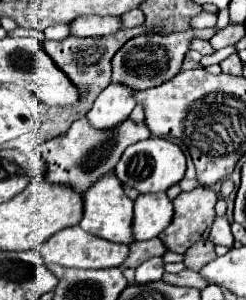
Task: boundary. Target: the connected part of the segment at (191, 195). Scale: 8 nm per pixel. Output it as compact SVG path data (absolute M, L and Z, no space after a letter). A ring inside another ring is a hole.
M195 187L173 199L175 215L171 225L159 235L169 251L185 253L193 243L207 239L215 219L215 203L219 195L213 189Z

